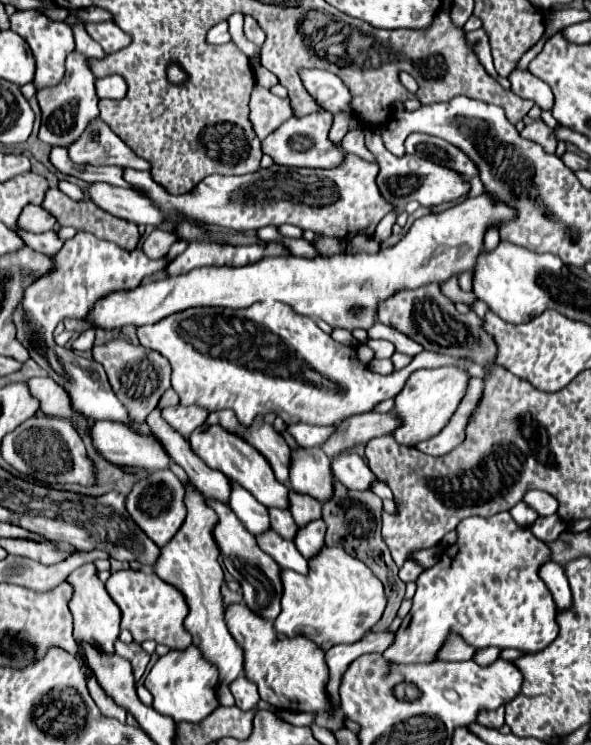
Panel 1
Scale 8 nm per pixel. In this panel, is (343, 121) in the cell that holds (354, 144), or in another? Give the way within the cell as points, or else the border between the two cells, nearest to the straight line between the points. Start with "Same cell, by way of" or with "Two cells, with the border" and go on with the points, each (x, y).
Two cells, with the border (342, 143), (344, 137), (346, 136), (346, 133), (349, 133), (350, 131), (352, 131), (352, 129), (357, 129), (361, 127)

